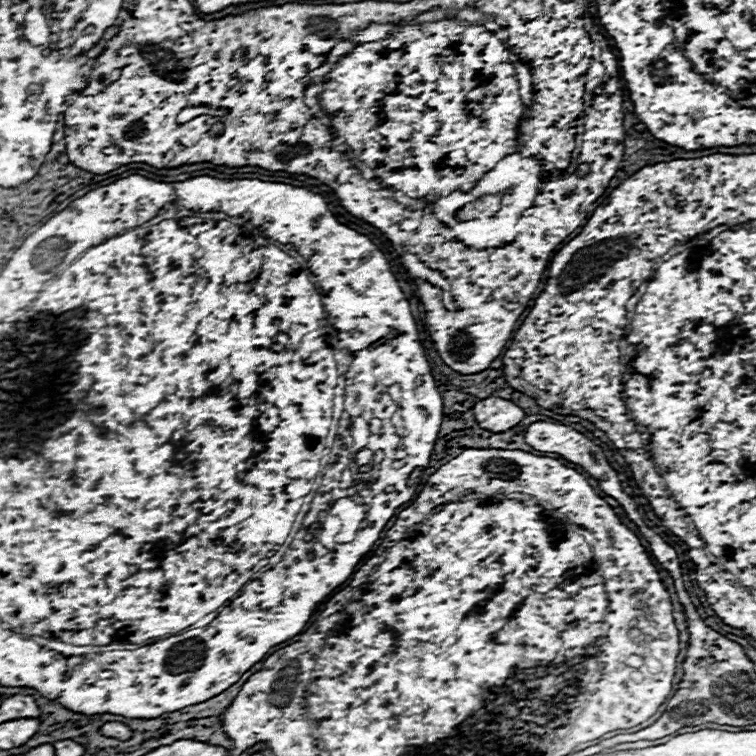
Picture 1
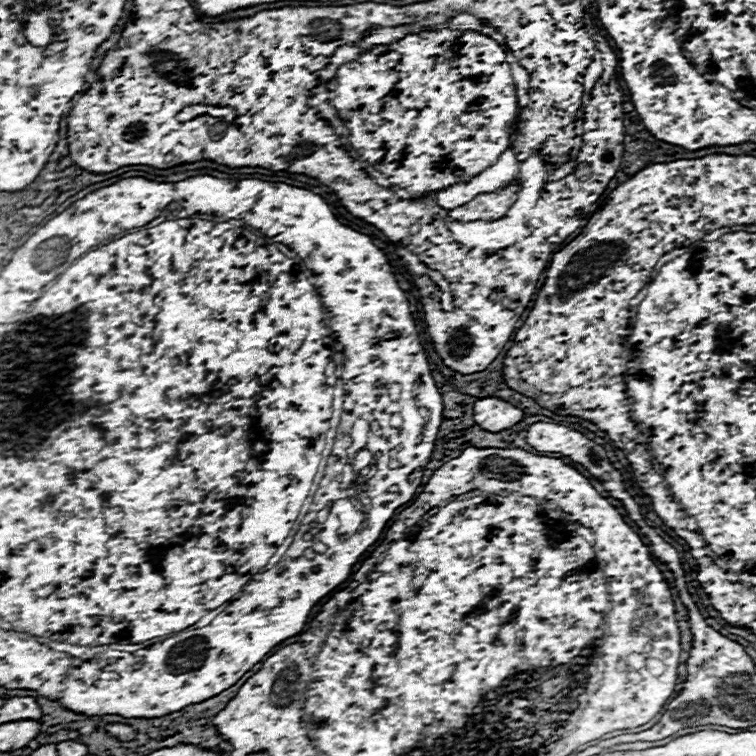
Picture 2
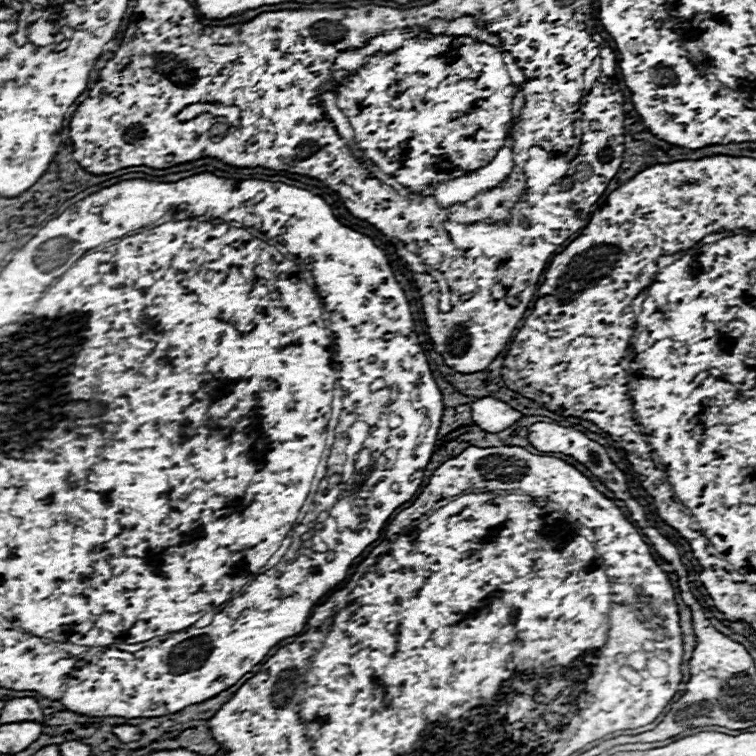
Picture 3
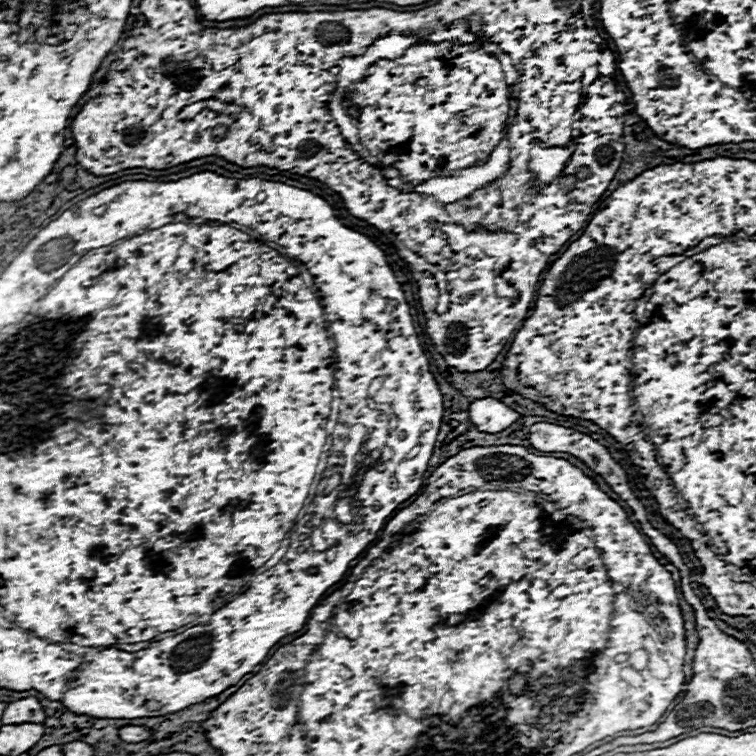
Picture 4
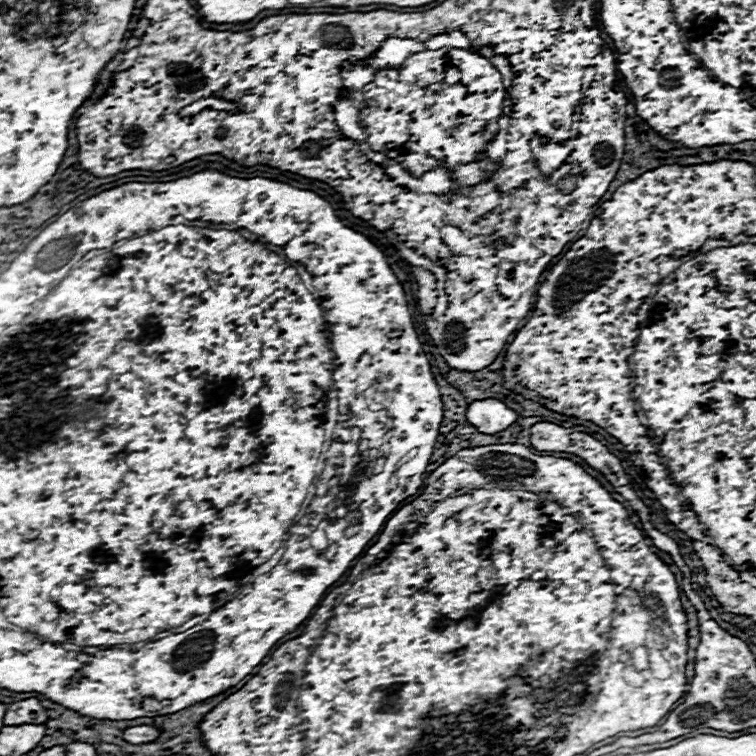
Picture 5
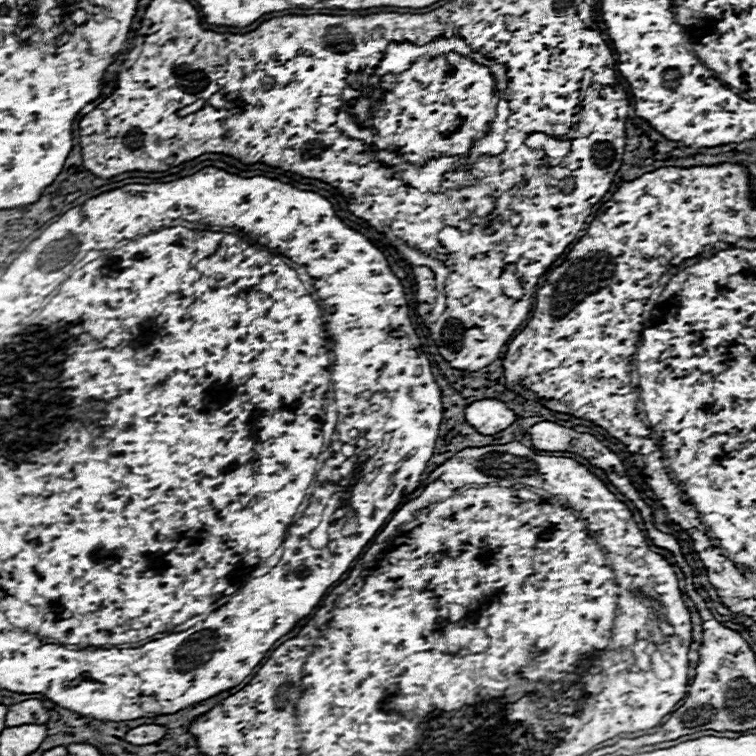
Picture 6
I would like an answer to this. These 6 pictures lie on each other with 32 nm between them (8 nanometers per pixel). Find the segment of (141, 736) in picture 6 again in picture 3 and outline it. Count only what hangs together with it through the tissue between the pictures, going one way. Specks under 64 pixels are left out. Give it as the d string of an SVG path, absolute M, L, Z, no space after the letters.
M116 726L114 734L122 740L122 742L130 742L130 740L140 740L142 738L142 730L138 726Z

